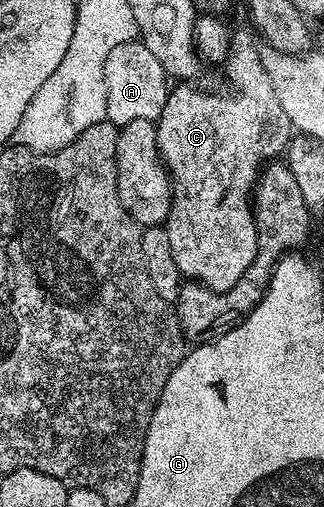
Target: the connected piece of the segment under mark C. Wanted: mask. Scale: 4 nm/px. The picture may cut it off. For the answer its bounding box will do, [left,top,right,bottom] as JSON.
[155,30,293,291]

